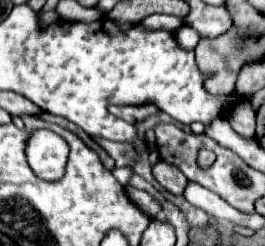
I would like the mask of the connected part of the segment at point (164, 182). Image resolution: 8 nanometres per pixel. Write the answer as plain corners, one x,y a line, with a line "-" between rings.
162,161
154,165
152,175
172,195
182,195
184,189
186,189
186,185
188,185
188,179
182,175
182,171
178,171
176,167
170,167
168,163
162,163

